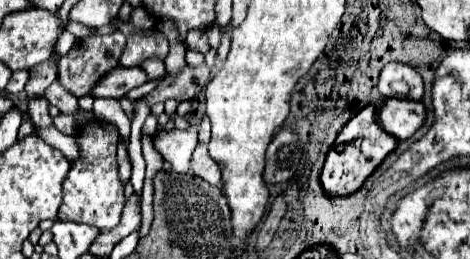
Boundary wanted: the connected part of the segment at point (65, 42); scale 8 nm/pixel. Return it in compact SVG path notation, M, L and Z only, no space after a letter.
M65 31L65 35L61 35L61 39L57 41L57 45L55 45L55 53L61 57L61 55L65 55L71 47L73 47L73 43L75 43L75 37L71 35L71 33L67 33Z

